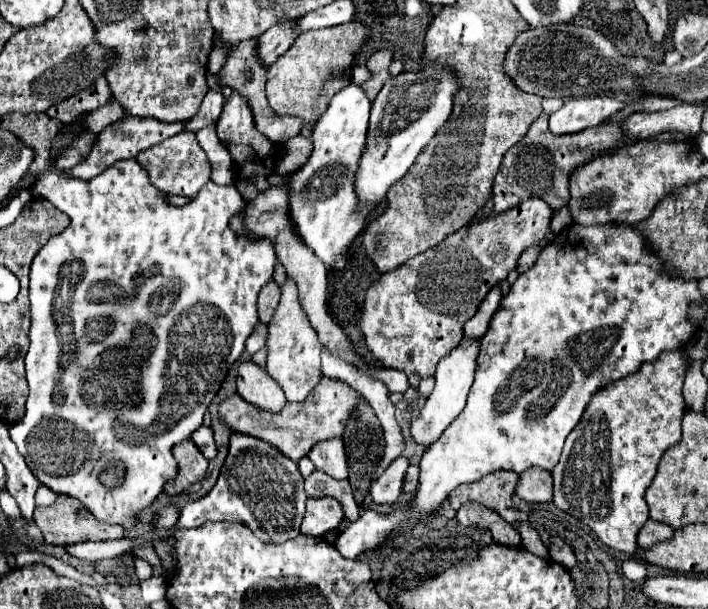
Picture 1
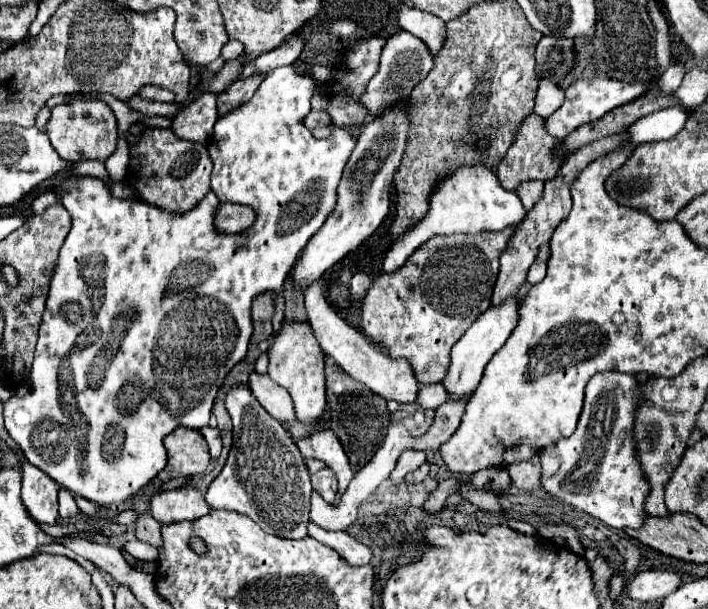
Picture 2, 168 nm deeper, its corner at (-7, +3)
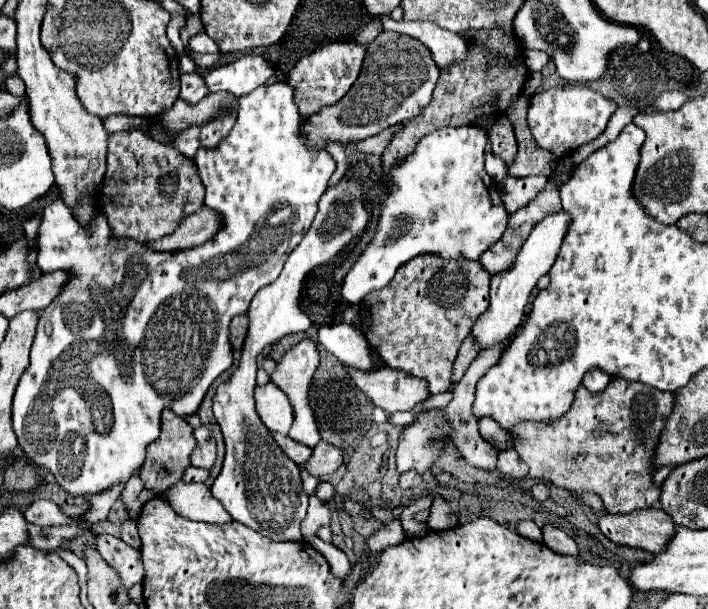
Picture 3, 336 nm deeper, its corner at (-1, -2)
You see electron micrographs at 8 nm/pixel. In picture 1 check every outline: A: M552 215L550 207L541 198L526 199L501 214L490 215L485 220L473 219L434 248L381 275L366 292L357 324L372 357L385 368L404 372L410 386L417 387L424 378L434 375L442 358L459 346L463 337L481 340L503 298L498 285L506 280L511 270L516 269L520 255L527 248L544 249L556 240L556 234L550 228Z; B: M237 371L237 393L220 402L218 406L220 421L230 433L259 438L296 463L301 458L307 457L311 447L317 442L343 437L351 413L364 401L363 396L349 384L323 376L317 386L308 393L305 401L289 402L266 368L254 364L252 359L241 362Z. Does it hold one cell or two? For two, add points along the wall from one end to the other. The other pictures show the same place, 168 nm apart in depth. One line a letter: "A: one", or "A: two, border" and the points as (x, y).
A: two, border (497, 285), (483, 298), (475, 312), (464, 323), (462, 326), (463, 336)
B: two, border (236, 393), (245, 401), (272, 412), (277, 412), (287, 401)

